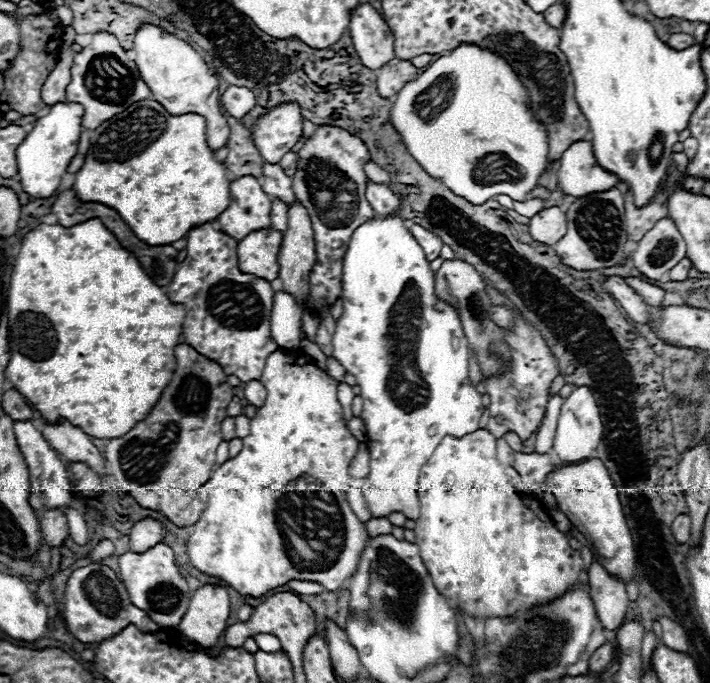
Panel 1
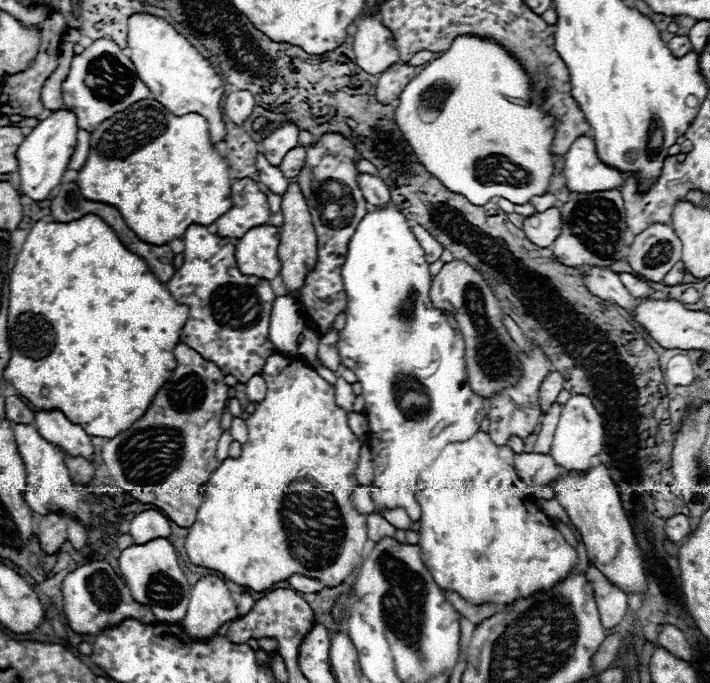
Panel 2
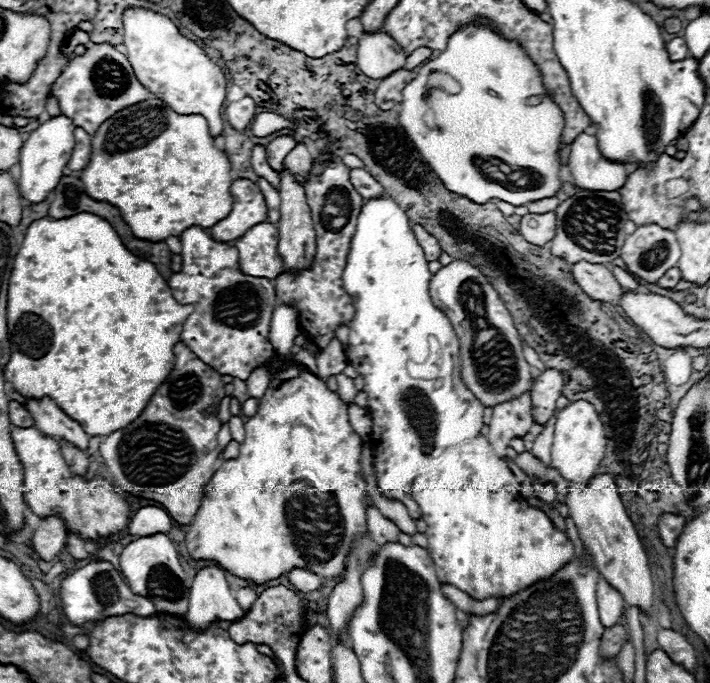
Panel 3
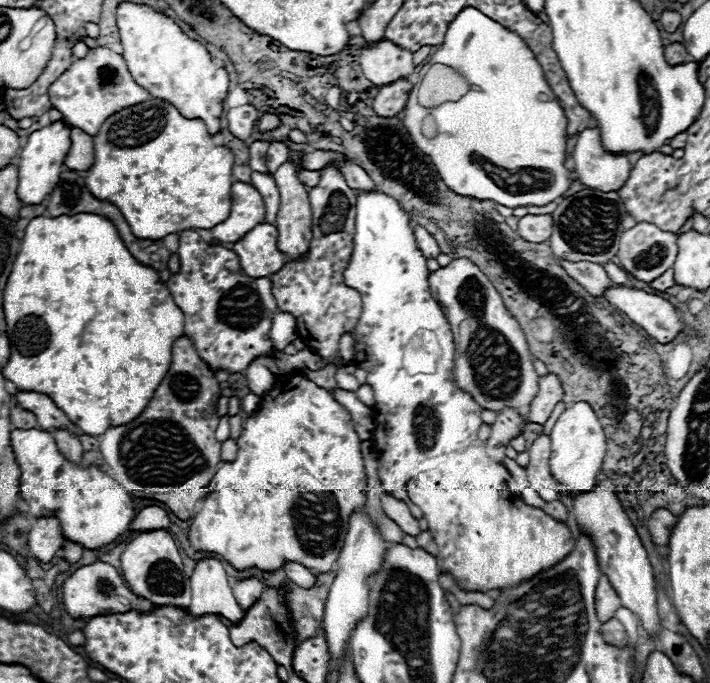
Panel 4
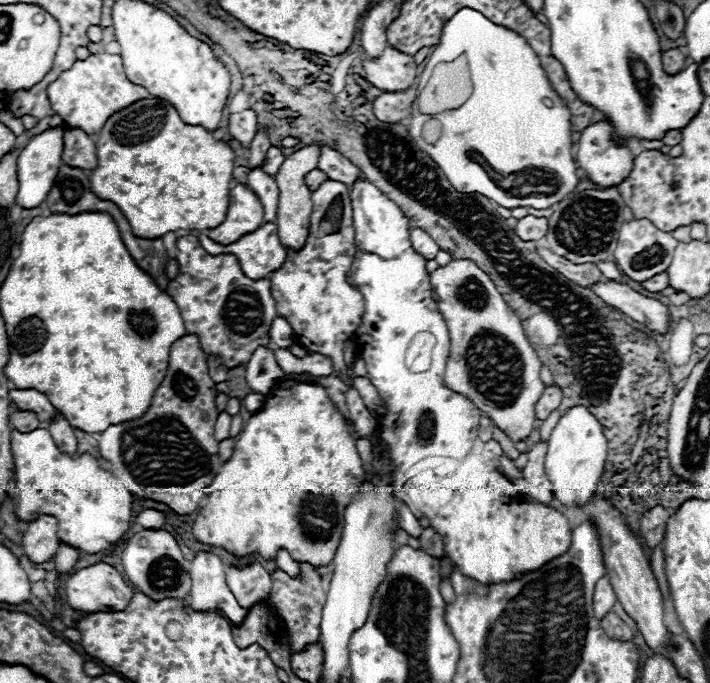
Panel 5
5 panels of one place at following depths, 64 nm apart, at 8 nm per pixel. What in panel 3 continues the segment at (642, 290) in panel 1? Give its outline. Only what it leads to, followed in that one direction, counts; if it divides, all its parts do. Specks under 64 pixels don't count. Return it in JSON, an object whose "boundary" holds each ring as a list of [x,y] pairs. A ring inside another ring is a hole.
{"boundary":[[[610,266],[610,270],[614,272],[616,280],[620,282],[620,286],[622,286],[624,290],[628,290],[628,292],[640,292],[640,284],[636,282],[636,278],[634,278],[632,274],[628,274],[626,270],[622,270],[622,268],[618,268],[618,266]]]}

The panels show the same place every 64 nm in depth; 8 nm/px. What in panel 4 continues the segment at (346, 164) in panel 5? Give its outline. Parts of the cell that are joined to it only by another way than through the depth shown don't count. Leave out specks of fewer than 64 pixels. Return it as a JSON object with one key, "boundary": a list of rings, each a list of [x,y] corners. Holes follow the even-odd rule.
{"boundary":[[[330,162],[330,164],[336,164],[342,170],[348,186],[352,186],[354,190],[376,190],[376,184],[372,182],[372,178],[358,164],[354,162]]]}

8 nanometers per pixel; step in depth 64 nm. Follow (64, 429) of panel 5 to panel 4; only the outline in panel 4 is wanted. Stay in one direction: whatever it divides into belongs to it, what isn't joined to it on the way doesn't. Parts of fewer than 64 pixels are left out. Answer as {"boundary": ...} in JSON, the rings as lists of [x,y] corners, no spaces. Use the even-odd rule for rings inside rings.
{"boundary":[[[54,430],[52,432],[56,444],[58,444],[58,450],[64,454],[64,458],[68,458],[72,464],[80,464],[82,462],[82,444],[78,442],[78,438],[74,438],[72,434],[68,434],[66,430]]]}

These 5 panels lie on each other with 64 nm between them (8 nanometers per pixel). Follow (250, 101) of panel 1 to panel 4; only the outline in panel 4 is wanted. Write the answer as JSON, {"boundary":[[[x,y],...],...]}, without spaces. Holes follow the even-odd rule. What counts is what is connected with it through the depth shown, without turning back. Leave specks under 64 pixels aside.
{"boundary":[[[244,104],[238,108],[230,108],[226,118],[228,118],[230,132],[236,134],[236,138],[248,140],[250,134],[254,132],[254,124],[258,120],[258,110],[252,104]]]}

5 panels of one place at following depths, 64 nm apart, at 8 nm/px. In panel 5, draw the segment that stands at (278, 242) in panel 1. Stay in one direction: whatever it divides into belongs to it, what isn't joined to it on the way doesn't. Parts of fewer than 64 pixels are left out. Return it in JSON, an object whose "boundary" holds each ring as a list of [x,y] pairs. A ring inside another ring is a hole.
{"boundary":[[[262,224],[254,232],[244,234],[234,244],[222,246],[209,237],[198,234],[202,247],[210,254],[234,254],[240,262],[242,272],[252,278],[266,278],[270,272],[278,270],[286,262],[286,248],[280,244],[276,224]]]}

